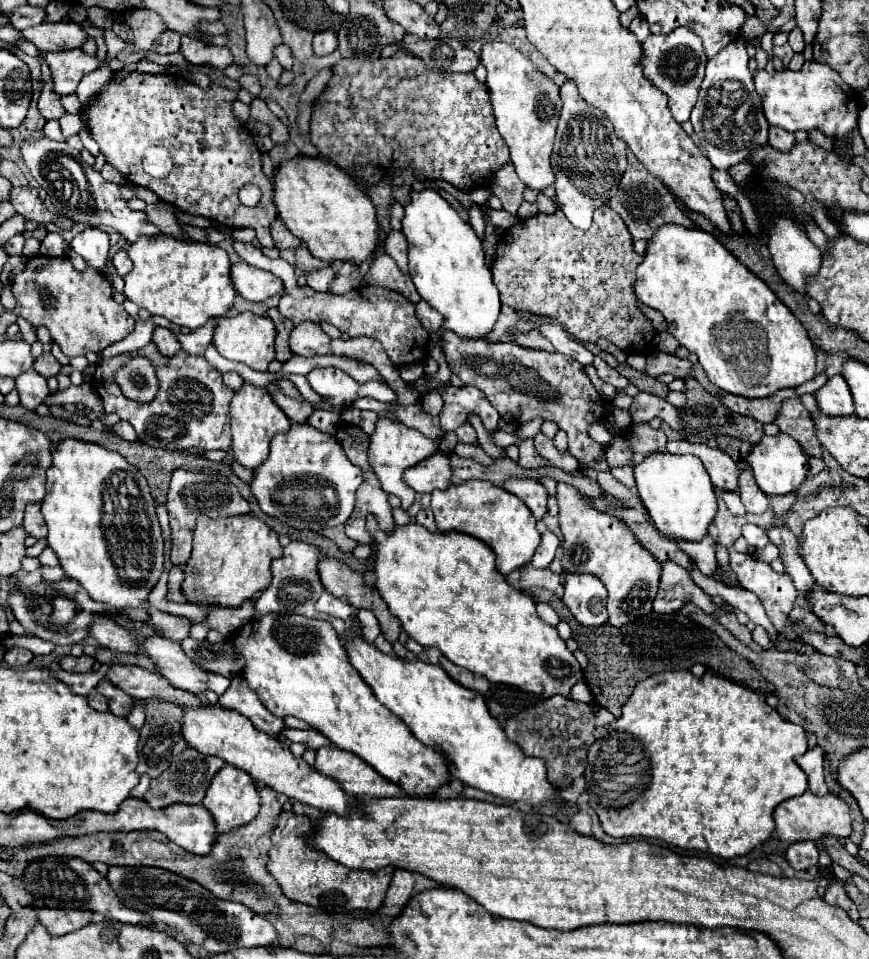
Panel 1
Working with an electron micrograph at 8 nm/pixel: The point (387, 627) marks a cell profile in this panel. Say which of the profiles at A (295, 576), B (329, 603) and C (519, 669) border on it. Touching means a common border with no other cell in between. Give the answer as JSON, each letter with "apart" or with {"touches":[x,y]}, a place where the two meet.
{"A":{"touches":[319,573]},"B":{"touches":[340,598]},"C":{"touches":[388,607]}}

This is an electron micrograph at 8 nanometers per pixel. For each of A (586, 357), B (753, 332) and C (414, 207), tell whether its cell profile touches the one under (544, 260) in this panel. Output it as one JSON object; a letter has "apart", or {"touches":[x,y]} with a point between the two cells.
{"A":{"touches":[566,331]},"B":{"touches":[635,280]},"C":{"touches":[495,284]}}

